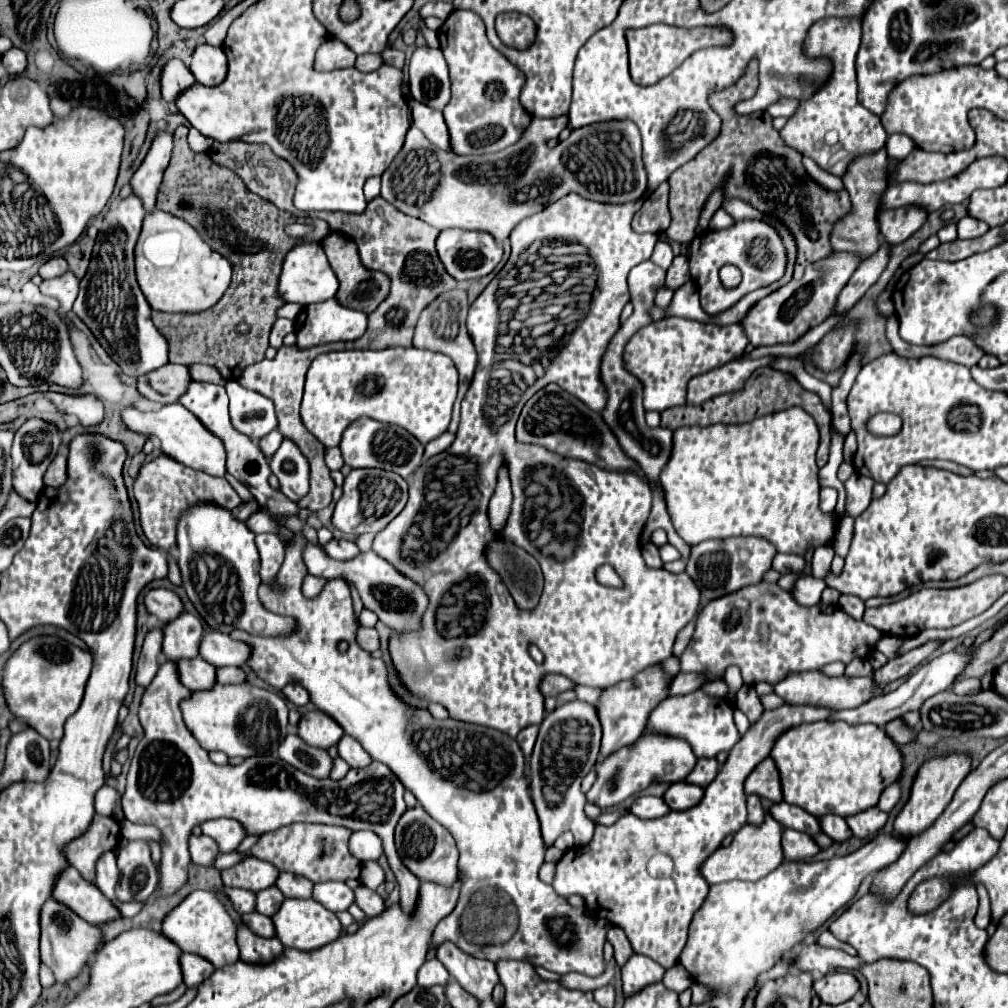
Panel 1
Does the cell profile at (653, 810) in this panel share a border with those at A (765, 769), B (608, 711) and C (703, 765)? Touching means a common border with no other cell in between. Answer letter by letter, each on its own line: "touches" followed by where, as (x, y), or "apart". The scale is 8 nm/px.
A: apart
B: apart
C: apart

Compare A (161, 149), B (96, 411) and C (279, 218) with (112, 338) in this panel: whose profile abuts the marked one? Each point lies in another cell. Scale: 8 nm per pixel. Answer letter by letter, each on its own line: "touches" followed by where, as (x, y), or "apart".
A: touches (141, 201)
B: apart
C: touches (162, 335)

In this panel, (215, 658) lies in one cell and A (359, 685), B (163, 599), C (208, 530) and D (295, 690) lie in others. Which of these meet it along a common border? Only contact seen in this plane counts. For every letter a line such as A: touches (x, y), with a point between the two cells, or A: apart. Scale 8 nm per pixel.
A: touches (244, 643)
B: apart
C: touches (218, 631)
D: apart

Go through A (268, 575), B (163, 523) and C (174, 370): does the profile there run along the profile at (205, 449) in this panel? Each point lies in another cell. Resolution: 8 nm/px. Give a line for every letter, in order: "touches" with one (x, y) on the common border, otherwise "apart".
A: apart
B: touches (191, 467)
C: touches (170, 403)

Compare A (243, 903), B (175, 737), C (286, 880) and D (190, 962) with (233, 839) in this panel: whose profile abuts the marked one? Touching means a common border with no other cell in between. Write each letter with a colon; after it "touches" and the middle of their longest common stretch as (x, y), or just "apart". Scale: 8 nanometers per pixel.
A: apart
B: touches (229, 818)
C: apart
D: apart

